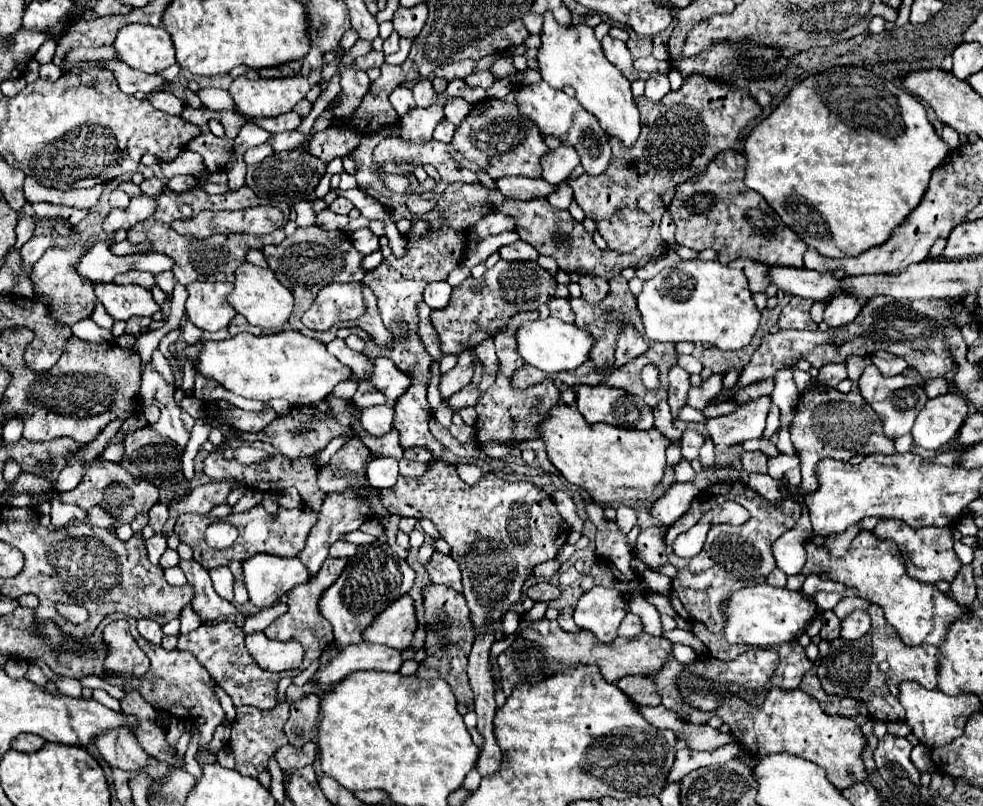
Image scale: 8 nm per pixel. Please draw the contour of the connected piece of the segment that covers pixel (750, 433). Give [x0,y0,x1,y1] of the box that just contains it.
[679,395,771,451]

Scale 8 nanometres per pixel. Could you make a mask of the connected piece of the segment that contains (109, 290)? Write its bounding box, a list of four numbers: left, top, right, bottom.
[93,283,161,321]

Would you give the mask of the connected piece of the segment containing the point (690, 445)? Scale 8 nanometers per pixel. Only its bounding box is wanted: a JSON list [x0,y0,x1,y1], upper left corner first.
[681,429,705,459]

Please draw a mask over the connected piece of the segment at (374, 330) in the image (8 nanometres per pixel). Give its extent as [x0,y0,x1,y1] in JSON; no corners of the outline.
[356,287,393,347]

